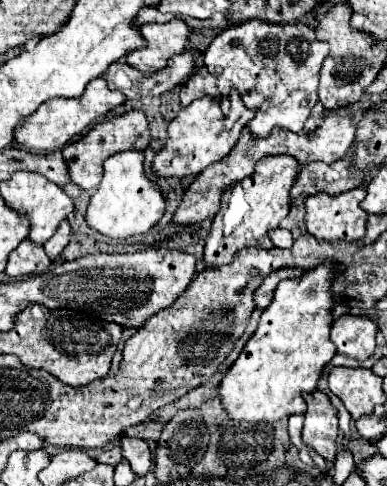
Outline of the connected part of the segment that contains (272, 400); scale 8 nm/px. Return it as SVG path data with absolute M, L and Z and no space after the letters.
M322 263L310 271L306 271L302 277L292 281L278 283L272 303L262 311L258 327L254 335L244 345L238 359L232 363L232 367L224 373L218 395L222 401L224 411L234 421L252 421L252 423L272 423L280 421L290 415L302 415L306 411L306 403L302 399L302 393L310 393L316 389L316 383L320 379L320 373L324 365L334 357L334 343L330 343L330 311L334 307L330 283L338 269L334 263Z

